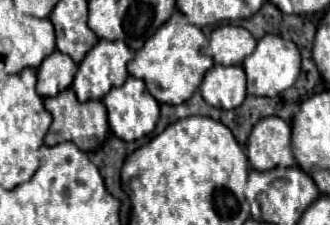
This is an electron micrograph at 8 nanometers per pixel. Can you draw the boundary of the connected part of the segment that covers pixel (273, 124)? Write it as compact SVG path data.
M265 117L259 121L249 135L247 157L257 171L267 171L275 165L297 165L291 153L291 125L281 117Z

